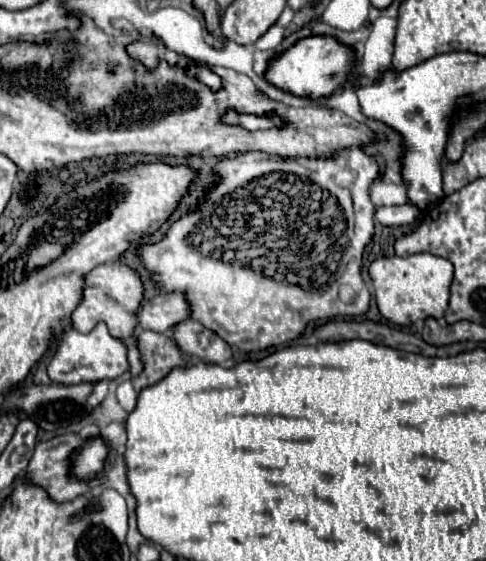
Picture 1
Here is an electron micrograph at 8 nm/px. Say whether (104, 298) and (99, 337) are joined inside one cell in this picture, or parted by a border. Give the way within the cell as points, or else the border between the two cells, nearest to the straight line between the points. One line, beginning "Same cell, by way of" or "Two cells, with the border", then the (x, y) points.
Two cells, with the border (69, 325), (79, 331), (79, 333), (87, 334), (95, 328), (97, 323), (106, 323), (111, 335), (122, 339), (126, 343), (130, 365), (129, 371)

